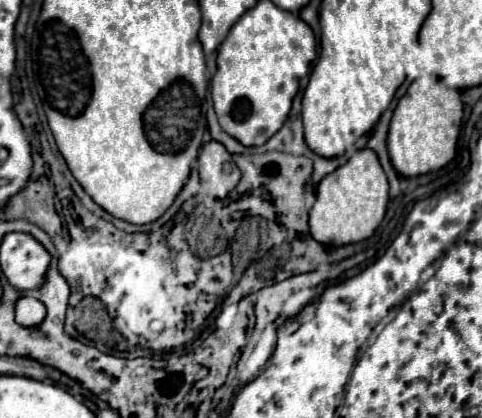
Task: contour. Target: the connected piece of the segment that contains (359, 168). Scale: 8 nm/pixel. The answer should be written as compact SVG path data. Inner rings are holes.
M372 150L356 152L348 164L326 176L316 192L316 204L310 212L310 234L324 246L356 244L374 234L388 206L388 180Z

